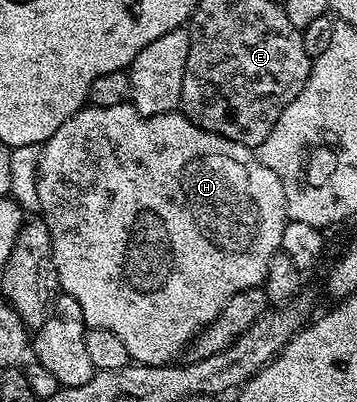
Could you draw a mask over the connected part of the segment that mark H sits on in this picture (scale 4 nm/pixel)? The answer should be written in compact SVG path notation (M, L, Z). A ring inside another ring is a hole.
M129 102L120 104L119 106L86 106L81 108L71 118L67 118L67 122L63 122L63 126L59 126L59 130L55 130L55 134L51 134L51 138L40 145L40 149L41 157L37 163L39 212L45 221L45 225L51 230L53 261L57 267L57 282L60 291L64 293L64 295L75 298L75 302L79 302L79 310L83 310L83 318L88 327L111 330L111 334L116 334L116 336L123 341L123 346L127 346L130 361L139 364L152 364L154 366L165 366L170 362L176 361L178 357L180 357L177 355L179 355L184 348L186 351L187 345L201 329L207 327L213 320L216 320L217 315L227 306L227 302L231 302L231 298L235 298L235 294L239 294L248 288L259 288L264 285L267 266L271 266L271 258L273 255L281 251L281 239L283 238L283 230L287 223L287 217L285 215L285 199L283 198L283 182L279 182L279 174L275 174L275 170L271 170L271 166L263 166L263 162L259 159L254 149L246 145L240 145L239 142L229 141L227 138L220 136L219 133L201 129L195 122L191 122L187 119L184 112L180 110L168 112L167 114L144 116L143 114L139 114L139 110L135 110L132 103Z

